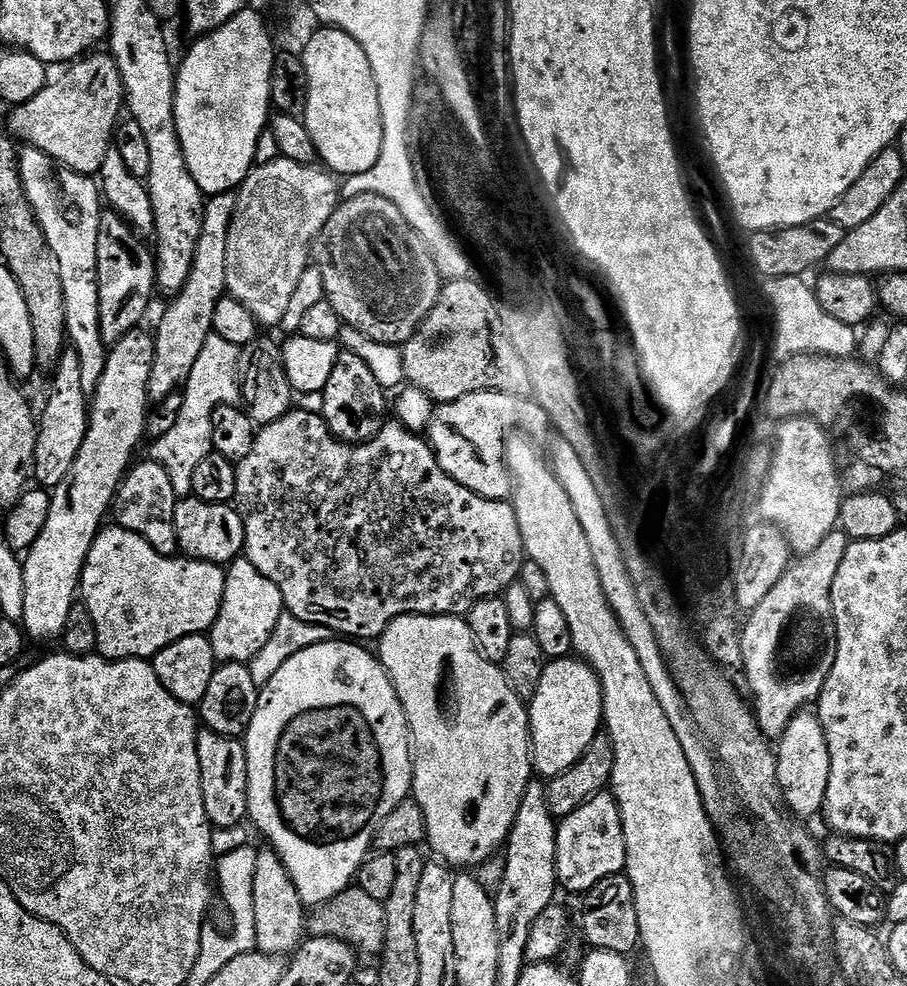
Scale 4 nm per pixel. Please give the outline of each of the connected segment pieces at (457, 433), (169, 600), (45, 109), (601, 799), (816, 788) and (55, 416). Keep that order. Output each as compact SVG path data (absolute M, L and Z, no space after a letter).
M475 392L466 394L466 398L458 398L449 404L440 404L433 411L432 420L426 429L426 439L432 446L432 453L436 455L437 462L442 466L454 482L466 486L474 494L491 500L508 500L514 489L512 476L508 472L508 466L504 462L504 446L506 437L519 430L524 434L532 432L549 431L550 425L546 410L536 403L535 399L522 396L511 396L501 392Z
M105 526L94 538L90 554L80 575L82 602L94 618L98 630L96 652L105 660L147 660L187 636L207 633L218 618L222 594L226 590L225 569L219 564L185 558L183 555L163 556L138 534L119 526Z
M88 54L75 61L61 80L53 79L30 102L15 105L9 111L12 113L6 126L17 141L24 140L20 142L42 150L63 168L90 177L102 170L126 108L124 83L116 59L111 54L96 55Z
M611 791L599 792L587 800L574 814L563 817L557 827L558 854L556 878L561 889L568 892L587 892L598 882L621 875L626 869L626 838L622 830L622 814Z
M812 710L799 712L778 737L778 744L777 780L788 812L797 818L819 817L824 811L826 786L830 786L830 746L826 746L826 730L822 730L819 715Z
M65 347L62 358L56 363L51 373L52 393L44 404L44 413L38 416L36 430L36 466L34 480L41 489L56 488L70 474L70 466L74 466L74 458L78 458L78 450L82 450L82 442L88 429L88 413L90 397L82 390L82 366L78 363L78 354Z

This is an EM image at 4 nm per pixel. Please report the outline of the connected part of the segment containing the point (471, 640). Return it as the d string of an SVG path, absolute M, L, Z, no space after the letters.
M456 614L446 616L399 616L378 638L380 665L386 670L398 698L402 702L402 710L406 714L408 731L412 737L414 759L412 762L412 791L411 799L422 806L422 814L426 814L427 847L437 852L443 863L456 870L476 870L479 864L484 864L496 851L503 849L508 842L511 828L518 818L519 807L522 806L523 796L528 784L534 780L532 767L532 730L528 727L529 705L510 686L501 665L490 662L478 650L474 634L470 630L467 619Z

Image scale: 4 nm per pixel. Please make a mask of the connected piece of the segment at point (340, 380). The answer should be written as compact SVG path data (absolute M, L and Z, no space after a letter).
M341 350L338 362L334 362L334 370L330 373L330 382L326 382L322 393L324 421L338 440L346 444L364 444L367 440L374 439L380 433L380 427L386 423L390 400L384 396L387 396L386 390L374 378L370 366L358 355Z

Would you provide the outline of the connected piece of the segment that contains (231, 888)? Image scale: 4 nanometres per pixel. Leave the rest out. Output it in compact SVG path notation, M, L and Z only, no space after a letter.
M232 848L224 857L217 859L214 864L214 880L218 885L218 896L224 899L232 918L232 929L228 933L219 932L212 926L202 930L202 946L198 954L197 969L215 970L234 962L238 954L246 954L256 948L254 938L254 864L257 849Z

